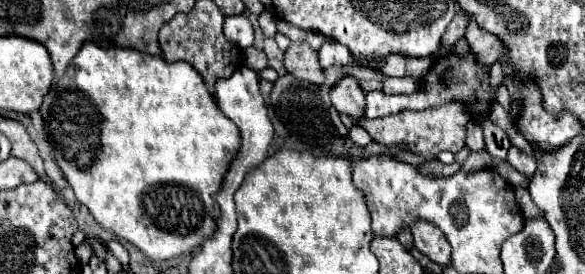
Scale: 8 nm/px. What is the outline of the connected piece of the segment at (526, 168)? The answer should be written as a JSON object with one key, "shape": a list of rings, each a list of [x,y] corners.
{"shape":[[[510,147],[508,151],[508,163],[518,169],[524,175],[532,175],[536,171],[536,159],[524,151],[520,151],[518,147]]]}

